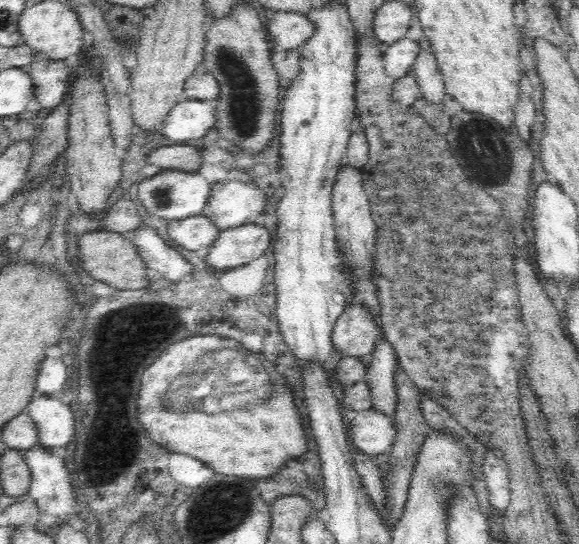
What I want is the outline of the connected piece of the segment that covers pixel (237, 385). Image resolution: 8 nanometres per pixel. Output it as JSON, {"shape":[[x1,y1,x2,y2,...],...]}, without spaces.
{"shape":[[211,334,185,338,169,346,151,366,145,368,145,374,141,374,137,396,139,424,146,430,148,437,165,447,168,453,200,460,213,474,257,479,279,472,284,462,305,454,307,441,305,431,301,429,301,414,293,403,285,378,277,374,275,366,266,357,239,348,239,342,235,340]]}

